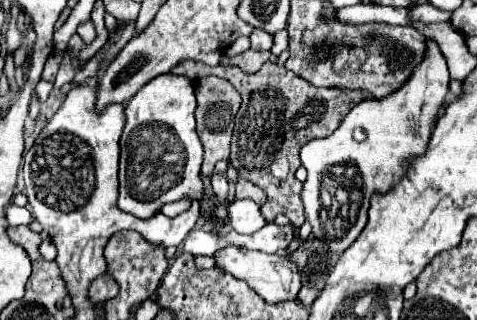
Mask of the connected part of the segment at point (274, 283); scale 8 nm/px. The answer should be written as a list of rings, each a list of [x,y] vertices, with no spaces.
[[[229,246],[229,248],[223,248],[215,254],[215,260],[217,260],[217,268],[233,274],[235,278],[239,280],[245,280],[259,296],[263,296],[263,300],[271,302],[271,304],[277,304],[277,302],[283,302],[283,300],[293,300],[297,298],[297,292],[301,288],[301,276],[299,276],[299,270],[297,266],[285,258],[285,264],[279,260],[279,256],[275,254],[265,254],[265,252],[251,252],[247,248],[235,248],[235,246]]]

